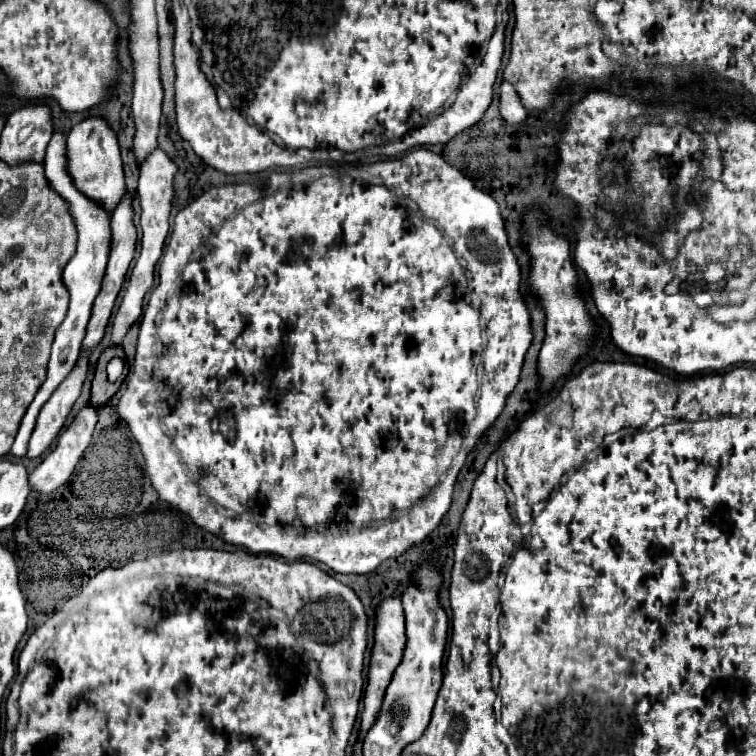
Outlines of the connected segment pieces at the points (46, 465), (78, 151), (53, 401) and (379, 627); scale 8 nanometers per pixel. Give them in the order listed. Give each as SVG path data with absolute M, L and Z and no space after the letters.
M87 403L75 417L75 421L63 431L59 437L59 443L55 451L51 451L41 465L31 473L31 485L33 491L39 493L51 493L57 487L61 487L69 475L73 473L75 465L79 463L83 451L91 443L93 429L97 425L99 407Z
M87 117L77 123L67 135L67 155L69 155L69 173L81 193L101 203L105 209L113 211L119 199L125 193L125 175L121 167L121 153L117 133L101 117Z
M81 351L75 369L55 389L51 399L43 405L43 409L37 417L35 431L29 441L29 451L27 451L29 459L35 459L41 453L45 453L49 449L49 445L53 443L53 439L57 437L57 433L61 431L61 427L65 425L65 419L67 419L73 403L81 395L81 385L85 381L87 363L89 363L89 351Z
M387 597L375 607L375 643L371 649L371 661L369 661L369 675L367 675L367 687L365 687L365 697L363 697L363 715L361 715L361 731L363 735L367 729L373 725L379 707L381 707L381 697L385 695L385 689L391 681L393 669L401 661L401 653L405 647L405 619L403 619L403 609L401 601L397 597Z

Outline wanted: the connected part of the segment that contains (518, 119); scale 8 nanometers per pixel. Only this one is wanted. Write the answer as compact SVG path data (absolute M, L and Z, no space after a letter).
M503 81L499 85L499 111L501 111L501 117L505 119L505 123L509 123L509 125L519 125L519 123L527 121L527 117L529 117L529 113L521 105L521 97L517 95L517 89L509 81Z

